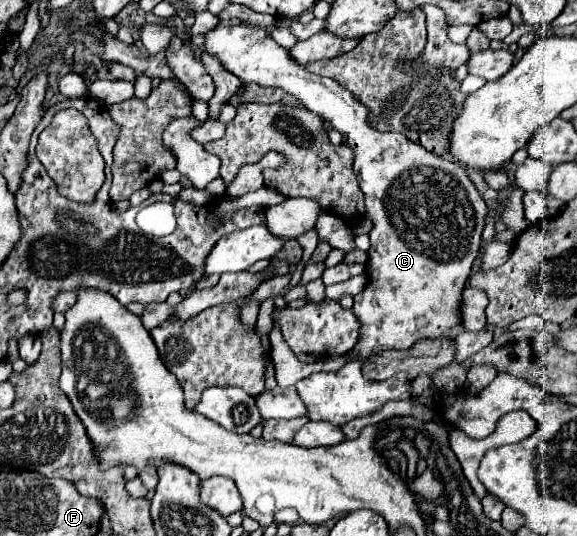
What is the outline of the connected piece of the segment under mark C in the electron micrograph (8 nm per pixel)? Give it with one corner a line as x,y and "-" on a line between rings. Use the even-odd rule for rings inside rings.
221,26
205,34
205,48
221,60
221,64
243,82
255,82
259,86
283,88
297,100
301,100
311,112
325,118
335,130
339,130
347,144
355,150
353,168
359,168
359,184
365,194
367,218
373,222
371,250
367,252
367,288
355,296
353,312
363,324
361,342
351,350
359,360
379,354
383,350
405,350
421,338
451,338
451,330
461,324
463,288
471,276
475,258
481,252
481,232
485,226
487,204
469,180
463,166
457,166
451,158
441,158
425,148
413,144
399,132
377,132
367,124
367,108
353,98
349,90
339,86
331,78
323,78
307,72
293,62
289,50
281,48
273,38
257,26

